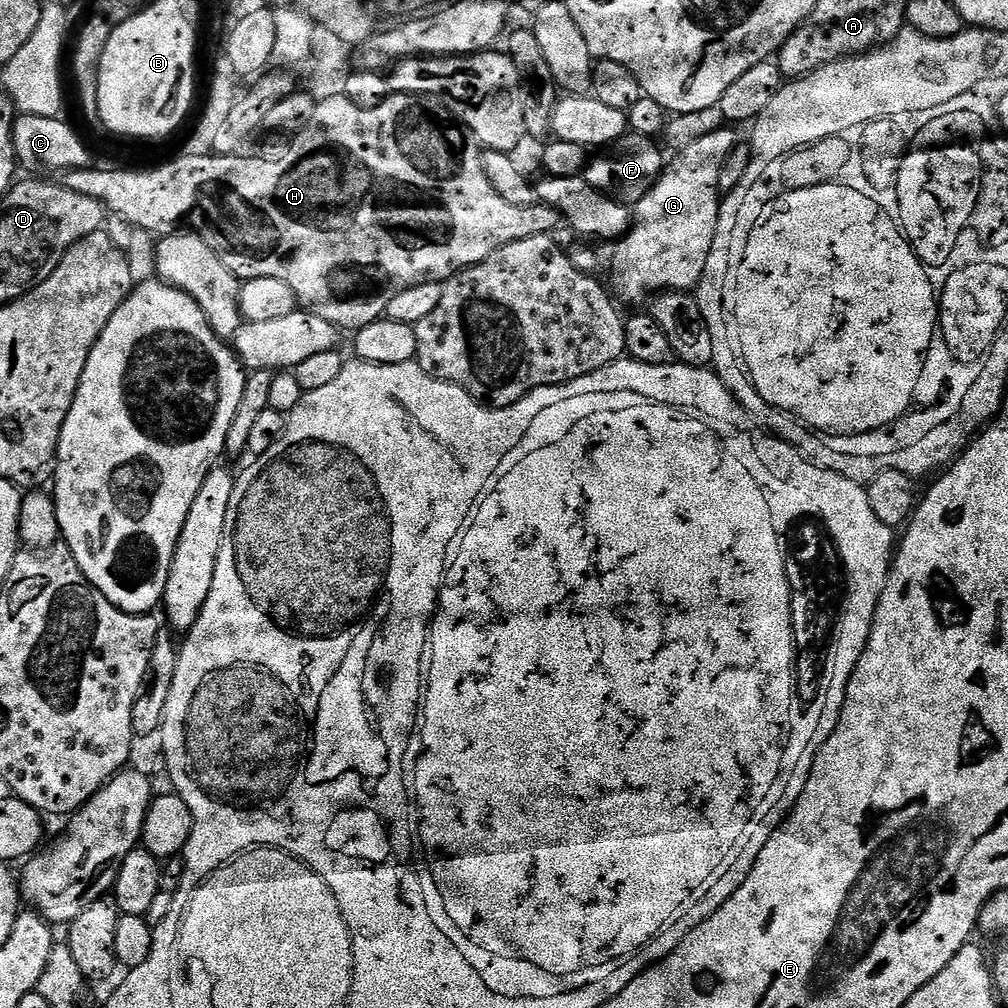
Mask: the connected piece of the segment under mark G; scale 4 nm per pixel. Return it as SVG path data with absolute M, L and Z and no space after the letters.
M725 126L714 134L706 134L706 138L698 138L698 142L679 149L675 153L676 161L667 165L656 185L634 206L632 228L615 245L616 253L612 256L610 292L621 305L640 304L644 299L645 303L653 294L666 291L691 293L699 285L718 230L722 203L719 172L738 144L738 138L731 130L733 131L731 127Z

